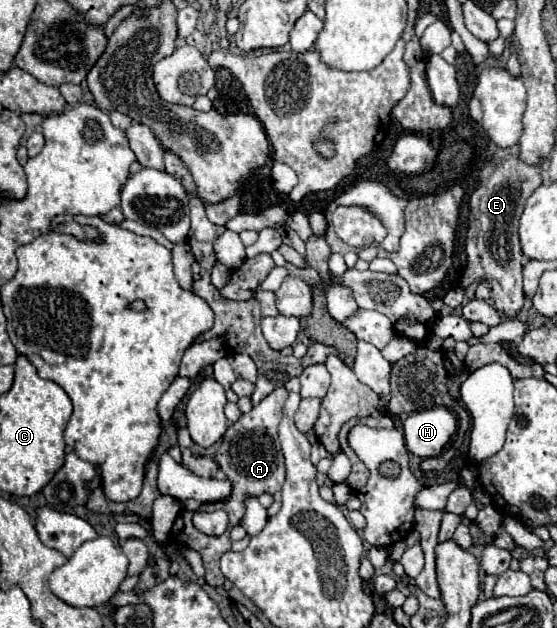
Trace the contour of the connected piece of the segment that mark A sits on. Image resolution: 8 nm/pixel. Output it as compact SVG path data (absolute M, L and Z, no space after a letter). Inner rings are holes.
M284 386L276 388L272 394L268 394L258 406L254 406L248 414L240 416L240 424L244 430L236 430L236 422L228 426L222 446L216 454L216 462L226 472L226 478L232 484L232 494L228 500L202 504L202 510L224 510L230 516L230 528L240 524L244 516L244 498L246 494L276 494L282 490L282 484L286 480L286 468L284 468L284 456L278 442L278 422L282 418L282 406L288 398L288 390Z

